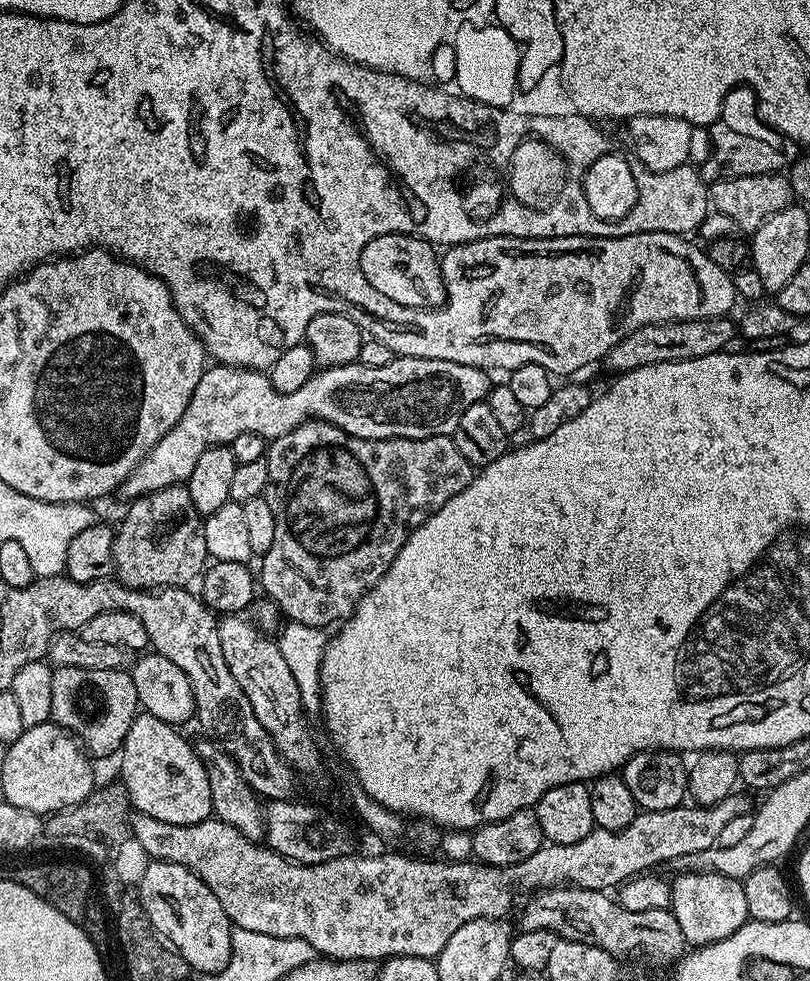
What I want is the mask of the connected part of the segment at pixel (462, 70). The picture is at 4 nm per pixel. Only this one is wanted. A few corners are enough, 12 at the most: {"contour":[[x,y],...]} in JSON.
{"contour":[[496,22],[460,32],[454,83],[478,104],[518,96],[522,48]]}

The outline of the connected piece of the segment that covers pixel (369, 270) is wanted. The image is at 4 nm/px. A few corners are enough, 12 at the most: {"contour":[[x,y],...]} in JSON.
{"contour":[[382,234],[360,255],[366,282],[407,308],[446,299],[442,260],[418,236]]}

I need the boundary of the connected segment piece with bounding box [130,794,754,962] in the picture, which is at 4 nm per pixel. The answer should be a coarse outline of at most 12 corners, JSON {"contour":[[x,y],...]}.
{"contour":[[754,800],[637,811],[510,866],[297,864],[215,818],[136,812],[233,925],[330,960],[439,956],[523,892],[619,889]]}

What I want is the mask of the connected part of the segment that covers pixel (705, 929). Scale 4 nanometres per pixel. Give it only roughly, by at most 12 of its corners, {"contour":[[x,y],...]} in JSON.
{"contour":[[681,872],[670,911],[704,948],[749,921],[741,881]]}

